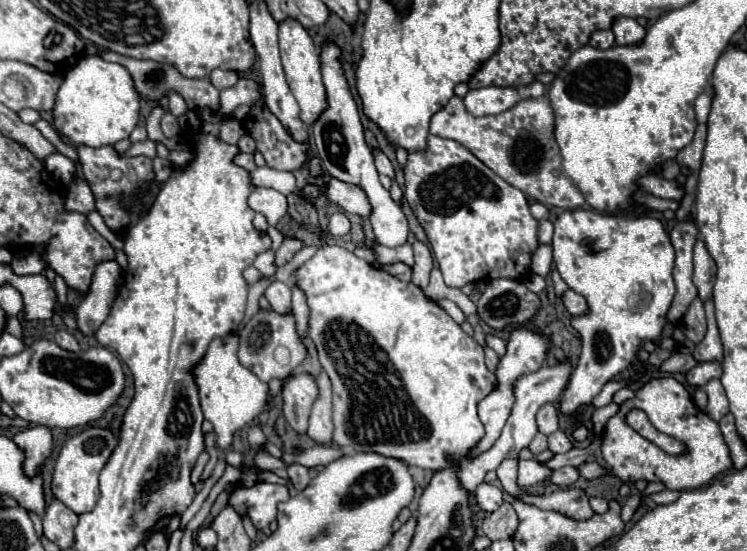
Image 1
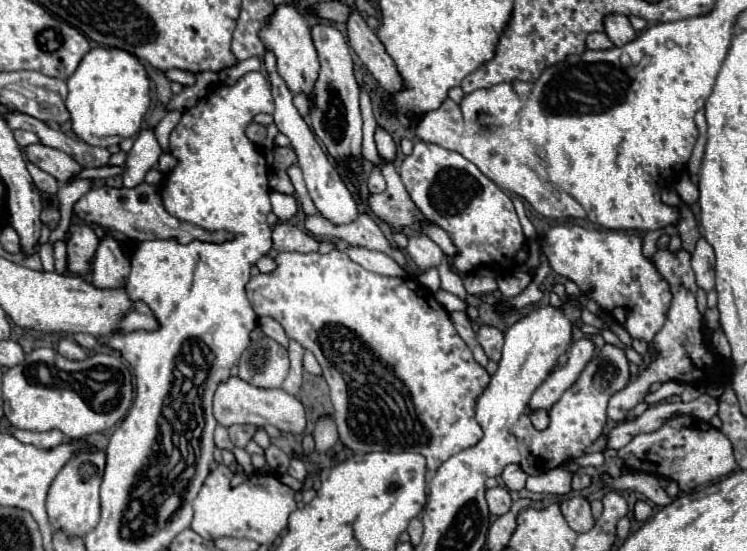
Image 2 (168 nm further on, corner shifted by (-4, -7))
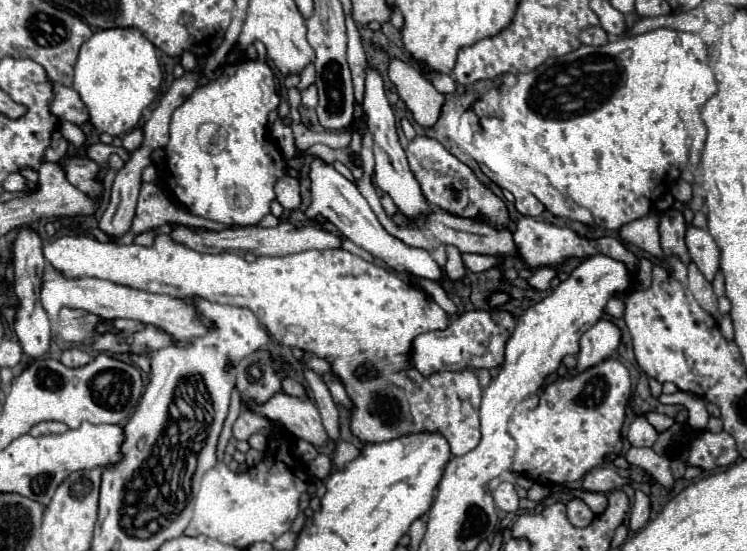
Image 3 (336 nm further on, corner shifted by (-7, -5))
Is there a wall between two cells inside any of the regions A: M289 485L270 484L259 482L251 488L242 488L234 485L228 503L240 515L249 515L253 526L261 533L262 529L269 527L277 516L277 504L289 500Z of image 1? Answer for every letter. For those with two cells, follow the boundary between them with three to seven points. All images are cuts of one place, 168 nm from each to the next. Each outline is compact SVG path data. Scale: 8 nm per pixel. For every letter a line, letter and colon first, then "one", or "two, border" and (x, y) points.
A: one

